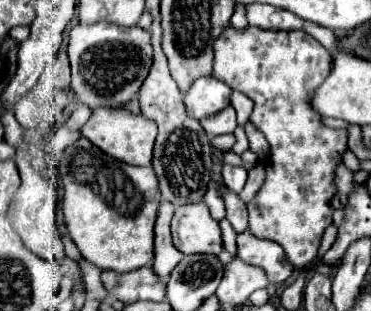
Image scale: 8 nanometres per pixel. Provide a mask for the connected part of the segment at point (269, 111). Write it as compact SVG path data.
M249 26L247 30L225 28L225 32L215 42L215 66L213 76L229 84L233 90L243 92L255 102L251 122L265 134L271 152L267 160L267 176L259 194L247 204L249 208L249 230L255 236L275 240L283 246L285 258L295 268L305 268L317 258L321 236L325 228L333 222L331 198L337 192L333 186L335 166L341 162L343 152L347 150L347 132L327 128L321 122L321 116L311 106L311 96L315 88L329 76L331 54L307 32L273 32Z

